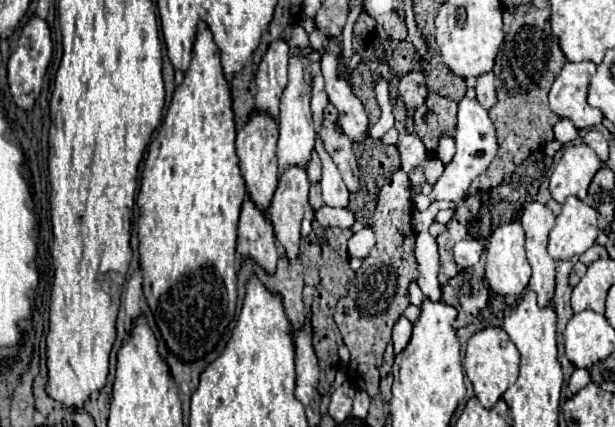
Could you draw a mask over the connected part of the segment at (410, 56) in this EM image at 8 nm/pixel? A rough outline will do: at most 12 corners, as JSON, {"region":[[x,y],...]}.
{"region":[[410,41],[396,43],[388,65],[406,75],[420,57]]}

